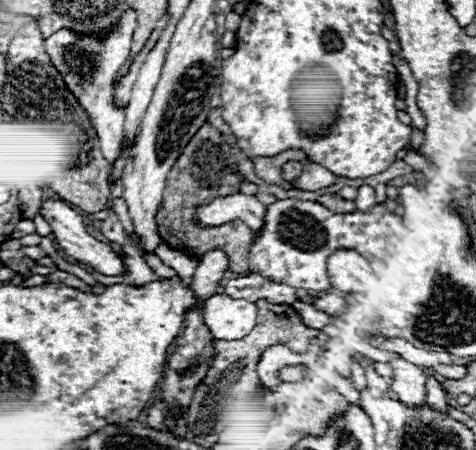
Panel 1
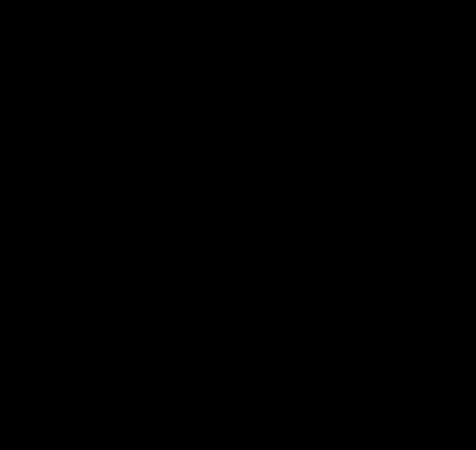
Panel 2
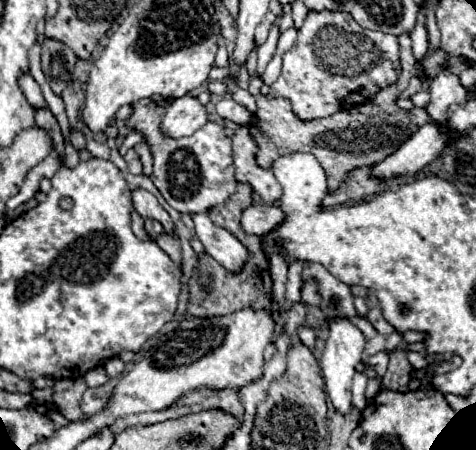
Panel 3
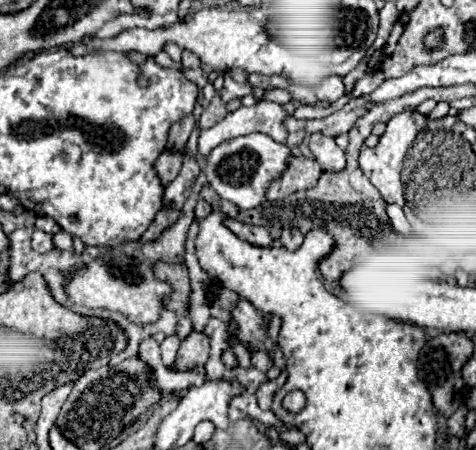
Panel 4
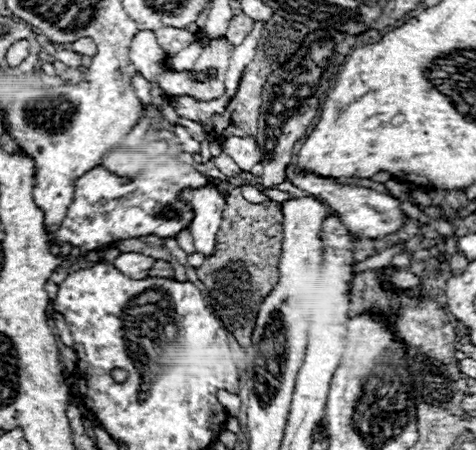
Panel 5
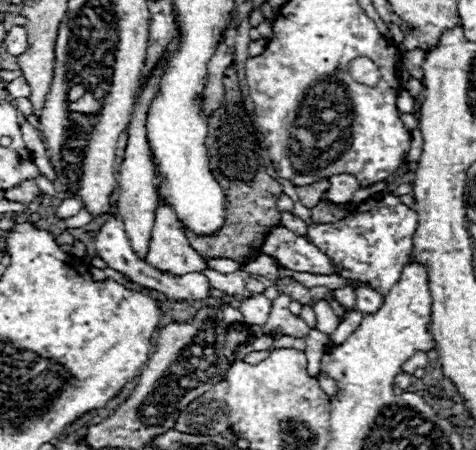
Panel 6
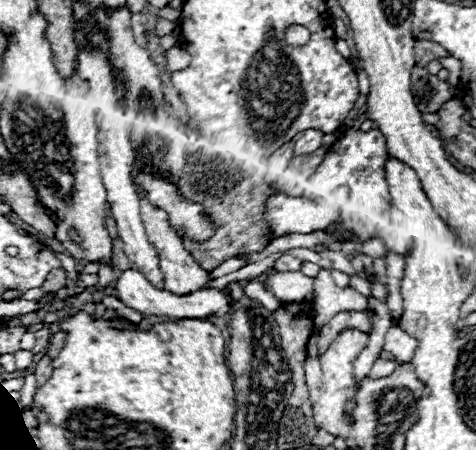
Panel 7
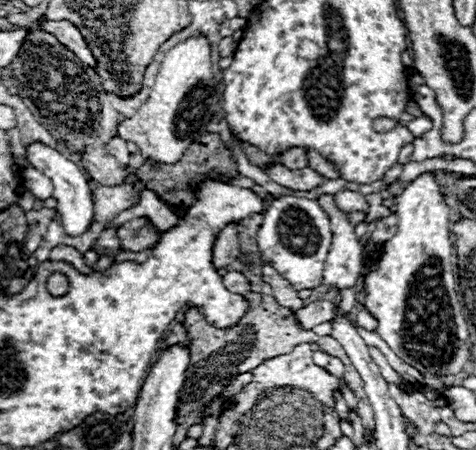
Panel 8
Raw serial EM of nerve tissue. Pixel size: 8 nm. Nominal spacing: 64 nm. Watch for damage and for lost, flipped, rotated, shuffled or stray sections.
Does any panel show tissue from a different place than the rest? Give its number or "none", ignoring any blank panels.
none

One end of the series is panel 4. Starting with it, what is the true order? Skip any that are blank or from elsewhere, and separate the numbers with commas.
4, 8, 3, 1, 5, 7, 6

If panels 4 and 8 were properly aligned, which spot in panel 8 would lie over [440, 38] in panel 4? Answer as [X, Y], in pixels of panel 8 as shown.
[423, 435]

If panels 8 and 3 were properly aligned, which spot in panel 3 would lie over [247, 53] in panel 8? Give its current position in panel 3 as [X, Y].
[111, 346]

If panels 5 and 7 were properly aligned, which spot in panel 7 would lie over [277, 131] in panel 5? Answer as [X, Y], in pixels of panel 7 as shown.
[254, 334]

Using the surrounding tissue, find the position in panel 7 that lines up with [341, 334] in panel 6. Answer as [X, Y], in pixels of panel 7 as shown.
[395, 290]

